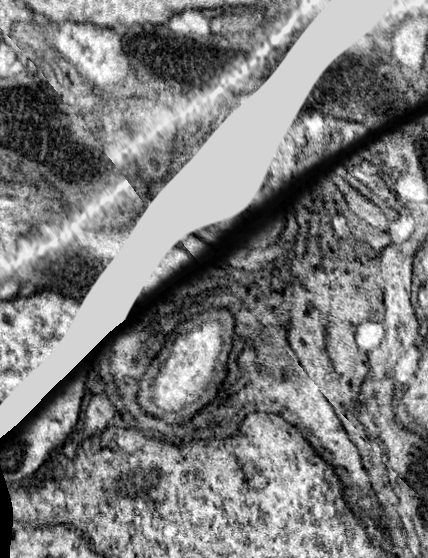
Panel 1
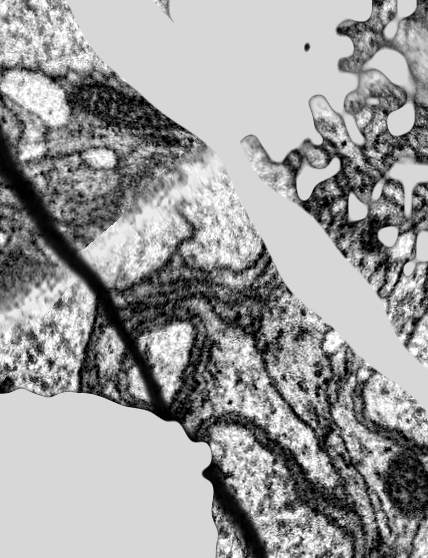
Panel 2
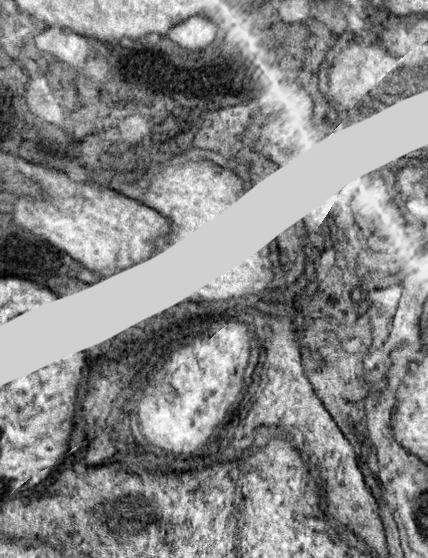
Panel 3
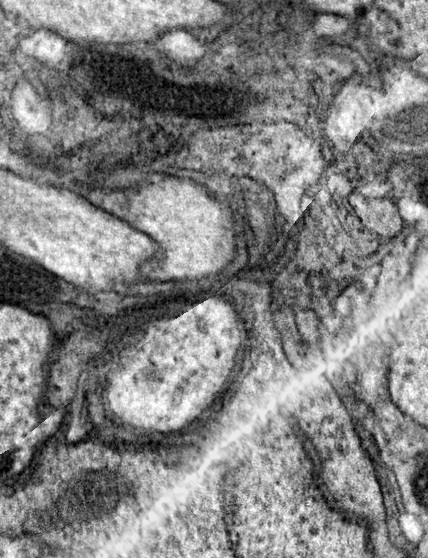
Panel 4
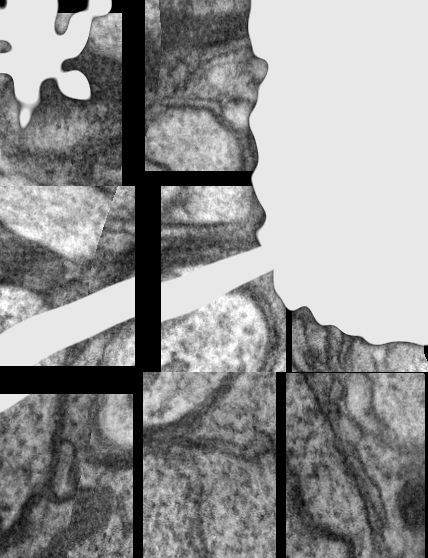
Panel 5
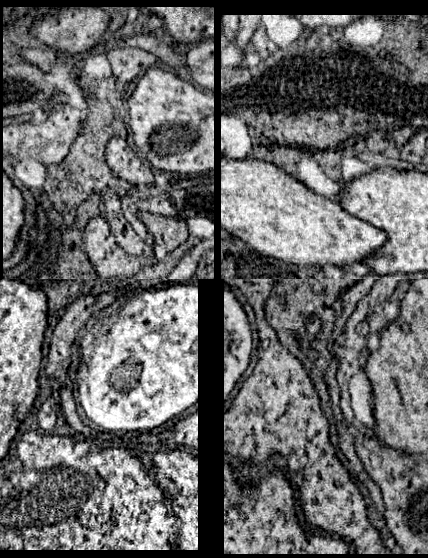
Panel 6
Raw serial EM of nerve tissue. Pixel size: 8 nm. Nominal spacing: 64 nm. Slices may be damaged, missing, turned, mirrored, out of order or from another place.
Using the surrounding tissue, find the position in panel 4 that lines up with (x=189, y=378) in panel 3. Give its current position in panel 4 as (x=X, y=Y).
(x=169, y=356)

